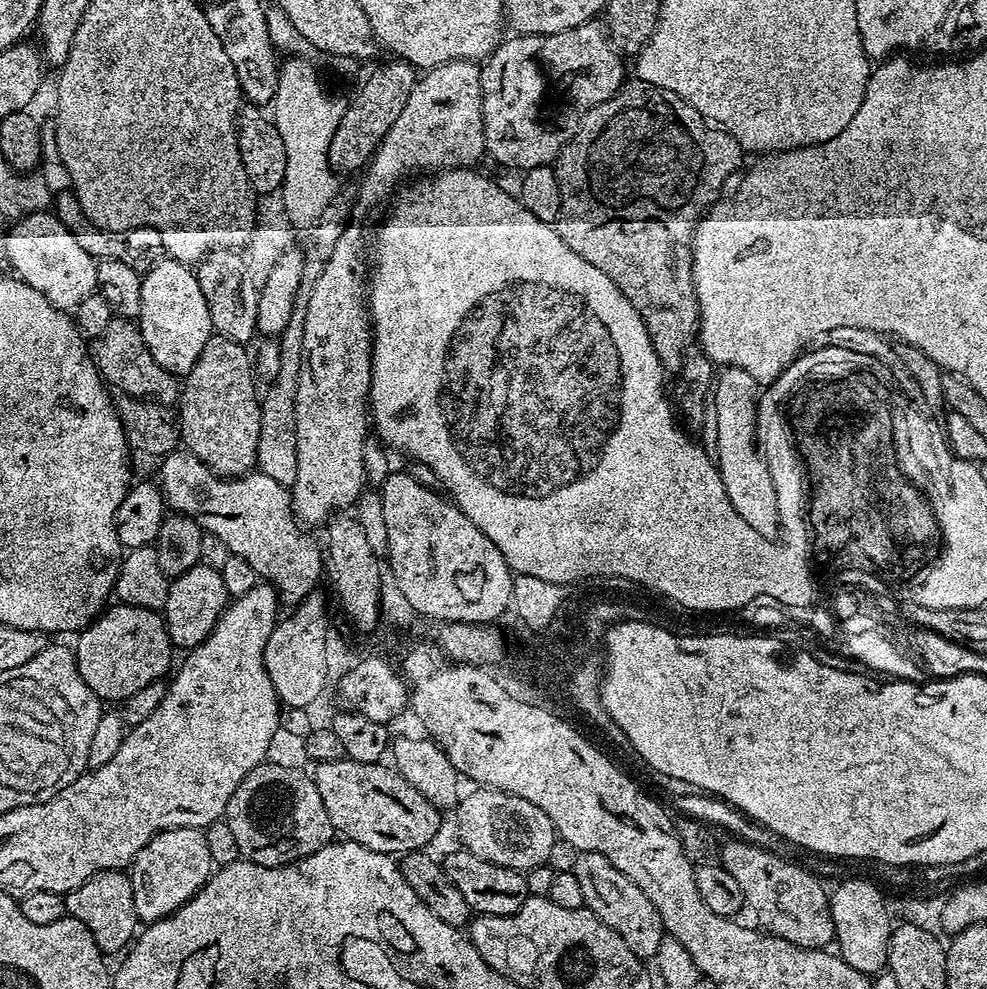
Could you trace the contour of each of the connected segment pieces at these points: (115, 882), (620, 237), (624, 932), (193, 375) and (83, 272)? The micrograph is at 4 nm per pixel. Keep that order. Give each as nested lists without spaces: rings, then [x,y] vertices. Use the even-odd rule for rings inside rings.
[[[127,871],[96,872],[86,882],[82,882],[82,886],[64,896],[64,907],[67,915],[85,924],[90,934],[94,934],[94,942],[98,942],[98,950],[102,953],[123,953],[137,935],[132,877]]]
[[[639,78],[633,81],[633,84],[628,82],[621,86],[606,102],[593,106],[582,118],[576,133],[565,142],[560,148],[560,153],[556,155],[554,167],[558,178],[558,190],[562,190],[562,210],[558,214],[554,227],[556,233],[562,238],[562,242],[566,242],[566,246],[570,246],[574,254],[590,262],[590,266],[602,270],[602,274],[606,274],[606,278],[610,278],[610,282],[618,286],[618,290],[628,299],[630,306],[638,310],[646,330],[652,335],[652,345],[658,354],[660,365],[664,367],[665,373],[676,374],[683,365],[683,352],[693,343],[697,335],[697,321],[700,318],[700,307],[692,273],[692,235],[696,232],[700,217],[721,199],[723,192],[720,191],[723,190],[724,183],[732,175],[733,177],[737,175],[736,167],[740,164],[742,149],[740,143],[729,132],[717,128],[715,124],[709,124],[702,114],[698,114],[698,110],[694,110],[694,106],[690,106],[678,94],[648,84]]]
[[[597,852],[579,853],[572,872],[582,885],[584,907],[606,922],[606,926],[610,926],[610,930],[614,930],[614,934],[618,934],[618,938],[622,938],[636,956],[655,957],[658,946],[666,939],[666,933],[658,910],[654,910],[654,902],[650,902],[650,898],[646,898],[646,894],[642,894],[642,890],[638,890],[638,886],[634,886],[634,882],[630,882],[630,878],[626,878],[626,874],[610,862],[610,858]]]
[[[214,334],[202,346],[202,354],[185,375],[178,394],[176,412],[183,445],[200,463],[225,479],[247,475],[255,467],[257,438],[263,428],[261,401],[254,386],[254,360],[248,350],[243,344]]]
[[[45,210],[30,213],[28,216],[17,219],[11,226],[12,233],[8,236],[8,260],[12,263],[11,271],[19,279],[25,280],[34,290],[38,290],[56,308],[75,310],[86,298],[97,291],[96,280],[97,261],[82,246],[78,244],[78,238],[62,226],[62,222],[51,211]]]

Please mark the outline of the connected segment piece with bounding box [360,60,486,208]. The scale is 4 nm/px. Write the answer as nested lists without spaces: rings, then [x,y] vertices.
[[[451,60],[427,69],[417,79],[410,98],[406,98],[406,107],[402,109],[402,114],[398,114],[398,122],[390,126],[386,138],[382,138],[376,153],[366,165],[364,185],[360,188],[362,207],[378,207],[388,195],[391,197],[394,190],[401,187],[402,182],[417,174],[472,166],[480,155],[485,155],[484,92],[480,88],[480,70],[479,63]]]

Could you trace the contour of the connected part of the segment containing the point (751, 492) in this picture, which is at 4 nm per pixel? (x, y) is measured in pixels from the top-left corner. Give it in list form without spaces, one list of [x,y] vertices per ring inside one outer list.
[[[725,367],[721,372],[724,373],[721,376],[719,373],[715,377],[714,387],[710,392],[710,408],[713,413],[716,411],[716,452],[714,451],[716,467],[720,470],[722,486],[726,486],[726,494],[734,510],[742,514],[742,522],[754,526],[758,534],[772,538],[780,532],[780,523],[778,522],[778,502],[774,498],[774,482],[770,482],[770,470],[756,448],[758,385],[744,369]]]

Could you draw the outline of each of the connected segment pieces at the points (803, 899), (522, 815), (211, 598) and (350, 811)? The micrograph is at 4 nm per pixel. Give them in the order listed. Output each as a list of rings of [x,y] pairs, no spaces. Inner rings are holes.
[[[728,838],[718,848],[718,862],[734,879],[744,895],[744,903],[756,915],[755,923],[763,931],[782,938],[799,948],[818,948],[821,950],[829,947],[835,941],[835,926],[831,920],[831,906],[829,904],[829,889],[820,885],[820,880],[812,872],[807,872],[800,864],[791,864],[780,856],[775,856],[774,851],[758,844],[749,843],[739,838]]]
[[[480,786],[475,790],[477,792],[469,796],[468,793],[461,795],[460,803],[454,809],[459,843],[468,848],[470,854],[478,854],[478,858],[486,858],[486,862],[516,868],[523,873],[551,861],[552,848],[557,844],[558,837],[556,827],[545,812],[538,810],[534,802],[526,802],[526,798],[511,796],[508,792],[499,792],[497,788]]]
[[[203,562],[196,564],[186,574],[175,577],[169,583],[166,606],[162,609],[164,623],[168,626],[168,636],[177,649],[196,648],[210,633],[230,603],[226,586],[222,582],[220,570]]]
[[[347,758],[334,762],[322,762],[315,765],[311,777],[318,786],[318,794],[322,794],[322,803],[326,805],[326,814],[330,814],[333,833],[339,834],[345,840],[358,842],[370,852],[386,852],[389,854],[403,854],[418,852],[429,847],[428,843],[440,832],[441,809],[436,808],[395,767],[381,762],[354,762]]]

